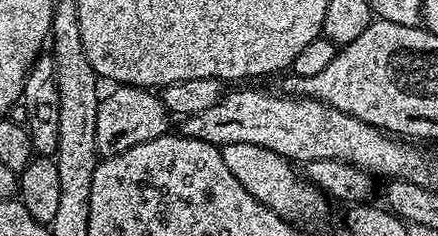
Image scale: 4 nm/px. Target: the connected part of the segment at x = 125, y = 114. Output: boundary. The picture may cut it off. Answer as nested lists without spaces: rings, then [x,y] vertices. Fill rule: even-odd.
[[[120,84],[112,89],[97,106],[97,150],[100,157],[125,154],[125,150],[133,150],[133,146],[141,142],[168,135],[170,128],[167,127],[173,123],[173,117],[164,106],[162,95],[149,88],[137,88],[134,84]]]

